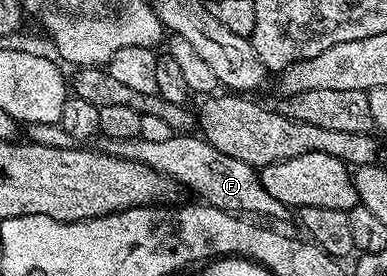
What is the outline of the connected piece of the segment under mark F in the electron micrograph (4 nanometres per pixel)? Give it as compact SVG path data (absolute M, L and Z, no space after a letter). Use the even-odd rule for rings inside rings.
M176 133L168 137L168 141L144 141L139 137L128 141L103 138L101 142L101 150L107 155L140 161L153 167L185 190L187 187L188 190L195 191L198 194L195 196L207 207L231 213L244 210L264 213L268 218L287 218L288 209L276 197L272 197L268 189L264 189L261 174L255 167L244 161L236 161L236 157L228 157L228 153L220 153L220 149L213 147L201 134Z

